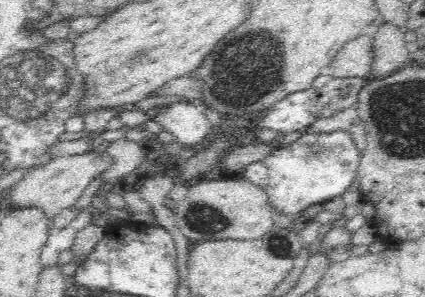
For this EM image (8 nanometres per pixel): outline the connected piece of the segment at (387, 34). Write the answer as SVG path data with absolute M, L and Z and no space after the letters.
M379 23L373 36L372 68L366 78L373 80L390 76L409 63L404 35L396 25Z

